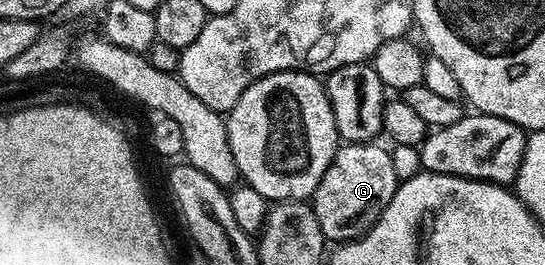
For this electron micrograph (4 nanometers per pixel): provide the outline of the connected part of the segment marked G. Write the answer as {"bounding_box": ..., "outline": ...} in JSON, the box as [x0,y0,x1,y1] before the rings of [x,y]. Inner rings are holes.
{"bounding_box":[311,141,398,243],"outline":[[[367,141],[342,144],[311,198],[322,235],[330,242],[337,241],[336,243],[362,237],[379,220],[381,212],[389,206],[398,184],[388,148],[384,149],[381,143]]]}

